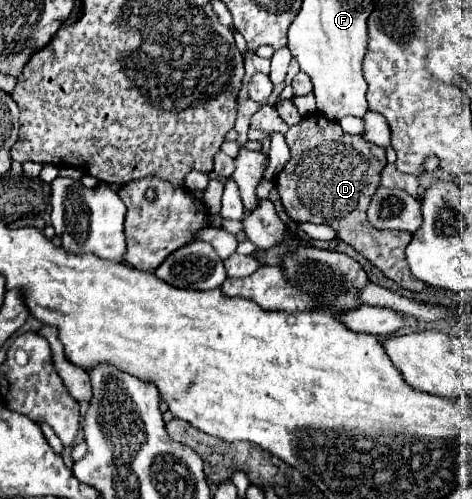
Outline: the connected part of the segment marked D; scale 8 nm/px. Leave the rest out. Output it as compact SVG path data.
M262 105L252 115L250 127L266 135L278 131L286 137L292 157L278 175L278 189L284 209L294 221L330 225L336 229L338 239L352 245L396 285L410 291L422 291L426 287L424 281L410 273L406 263L404 251L412 235L374 229L366 217L370 199L380 187L380 173L386 167L384 147L366 141L362 135L346 135L336 121L322 117L322 113L310 113L298 125L286 125L272 105Z

